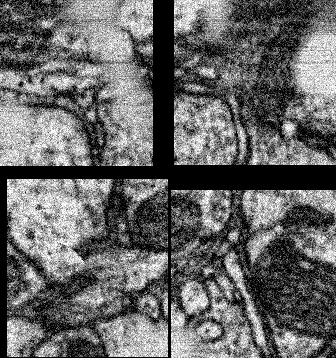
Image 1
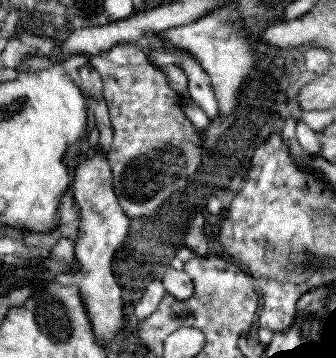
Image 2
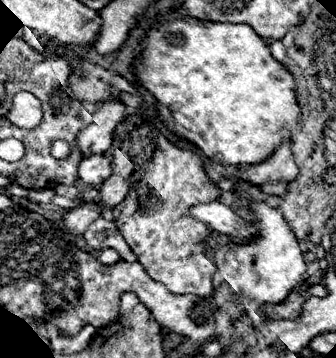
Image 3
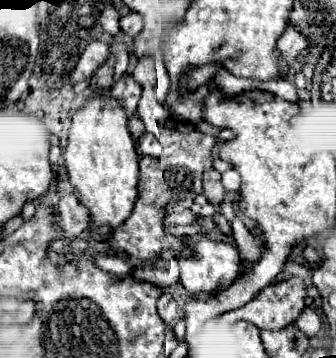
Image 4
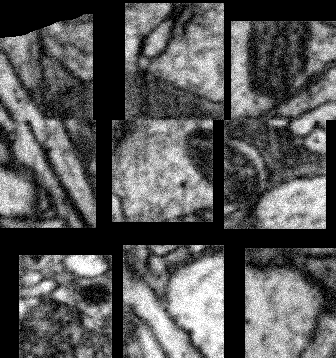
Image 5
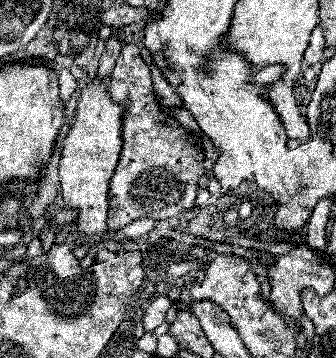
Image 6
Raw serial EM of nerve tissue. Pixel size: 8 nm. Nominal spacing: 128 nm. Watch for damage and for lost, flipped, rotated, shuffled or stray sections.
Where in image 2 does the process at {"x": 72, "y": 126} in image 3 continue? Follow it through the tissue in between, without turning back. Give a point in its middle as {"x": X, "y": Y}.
{"x": 223, "y": 306}

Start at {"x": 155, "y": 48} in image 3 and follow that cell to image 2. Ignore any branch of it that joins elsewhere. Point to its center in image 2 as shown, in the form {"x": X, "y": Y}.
{"x": 24, "y": 168}

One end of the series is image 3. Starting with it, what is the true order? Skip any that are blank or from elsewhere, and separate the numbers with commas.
3, 1, 5, 2, 6, 4

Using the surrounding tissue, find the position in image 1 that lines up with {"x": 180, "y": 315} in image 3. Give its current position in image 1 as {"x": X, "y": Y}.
{"x": 253, "y": 92}

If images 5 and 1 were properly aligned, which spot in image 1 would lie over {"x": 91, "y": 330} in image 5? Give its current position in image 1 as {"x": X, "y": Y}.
{"x": 43, "y": 15}

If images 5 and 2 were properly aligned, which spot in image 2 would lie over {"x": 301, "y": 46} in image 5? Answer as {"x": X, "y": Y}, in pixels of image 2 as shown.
{"x": 286, "y": 280}

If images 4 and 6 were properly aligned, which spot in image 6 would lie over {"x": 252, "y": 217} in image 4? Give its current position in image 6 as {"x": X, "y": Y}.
{"x": 258, "y": 221}

